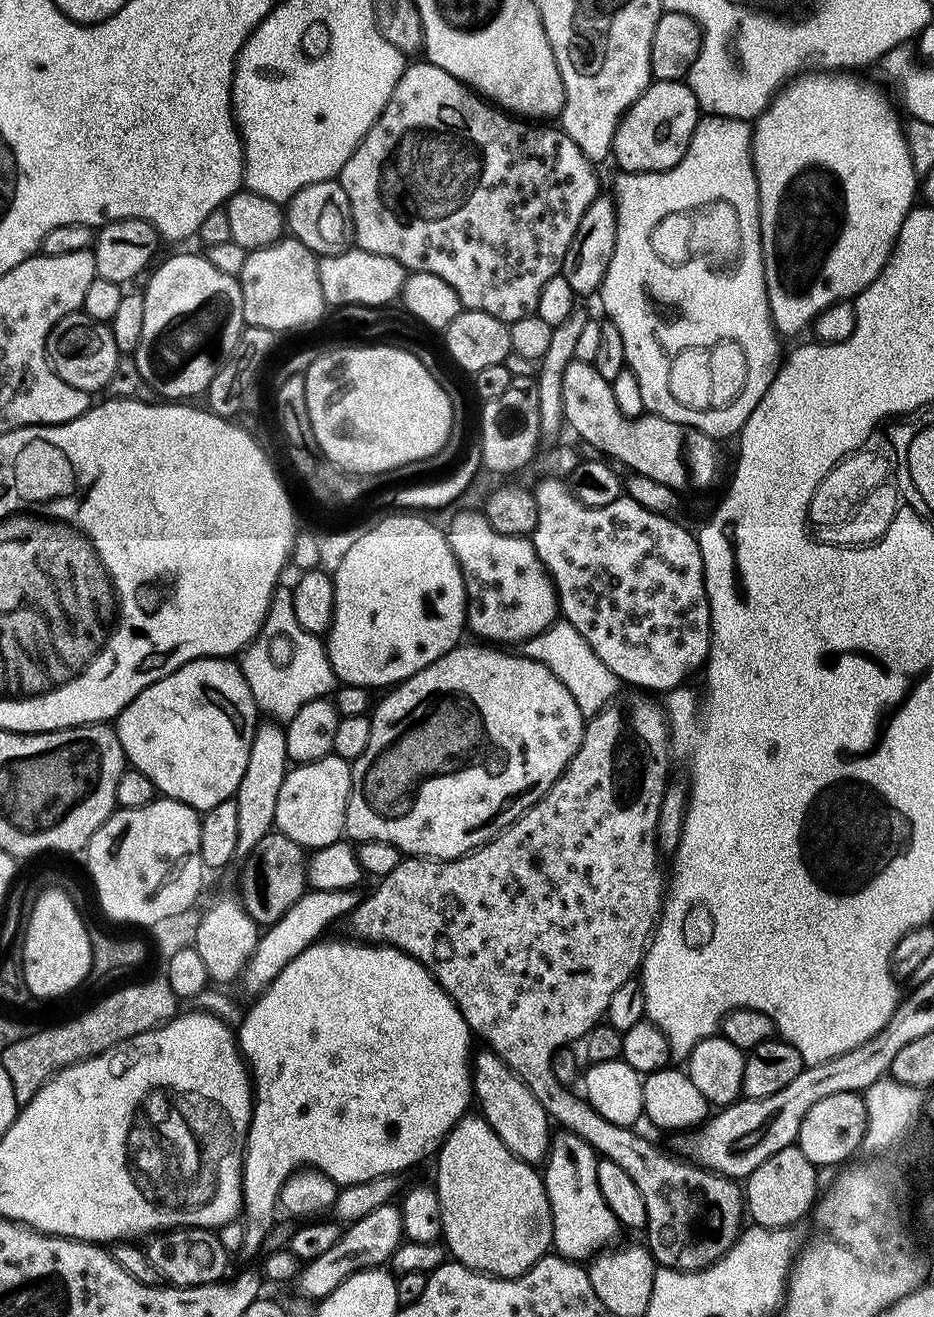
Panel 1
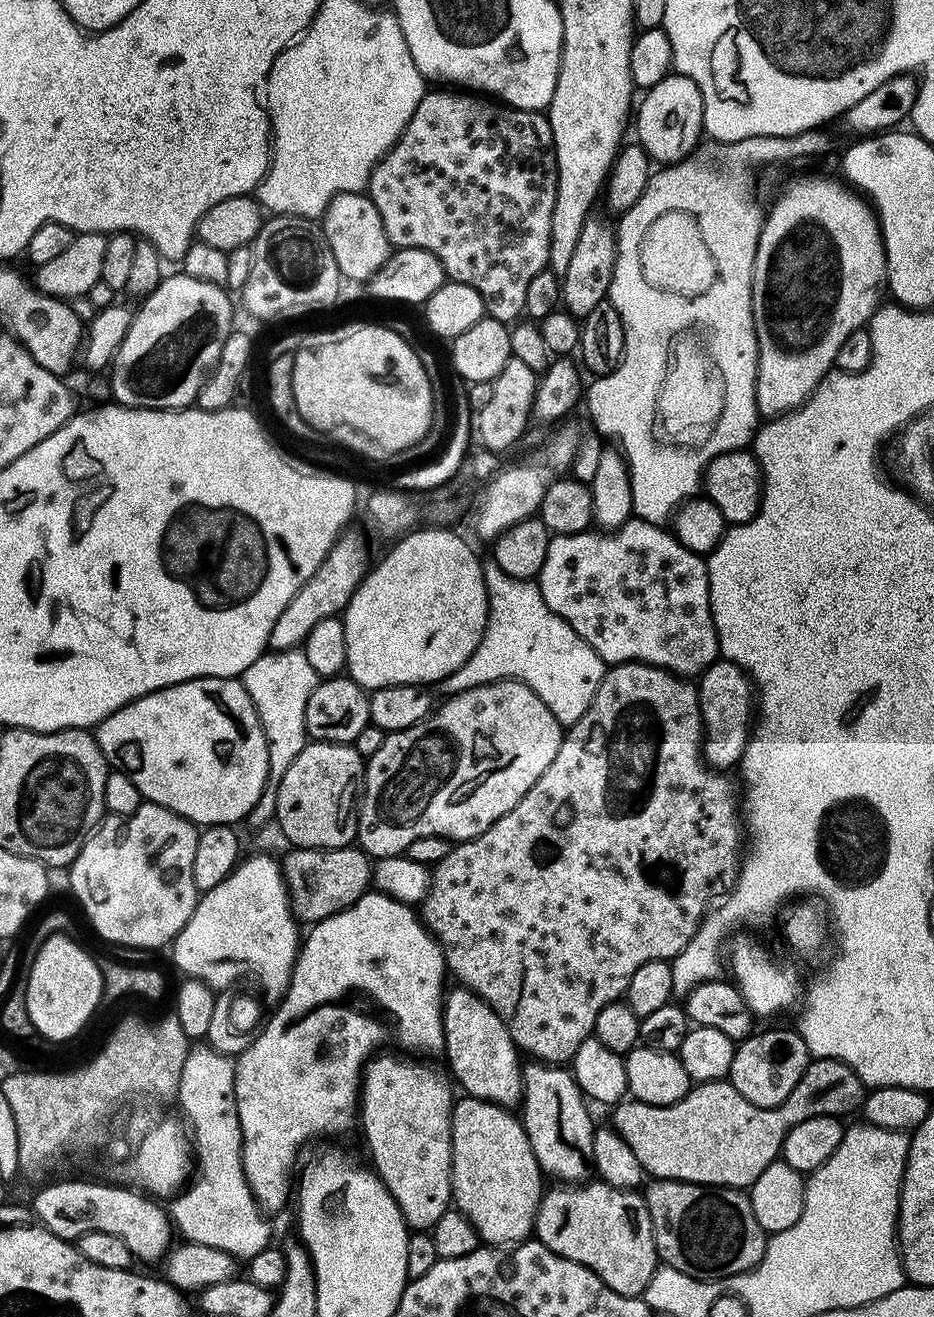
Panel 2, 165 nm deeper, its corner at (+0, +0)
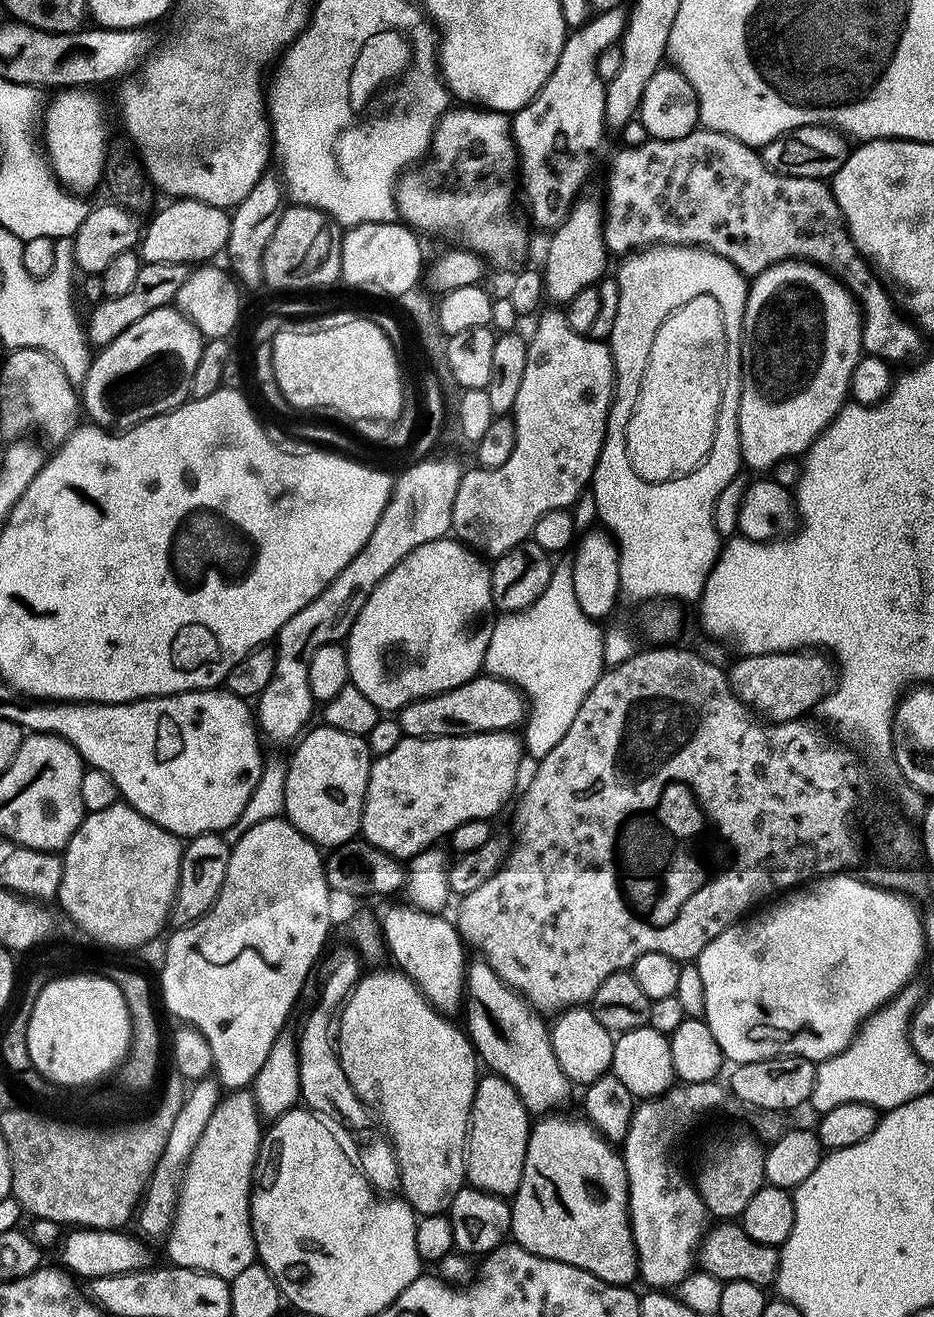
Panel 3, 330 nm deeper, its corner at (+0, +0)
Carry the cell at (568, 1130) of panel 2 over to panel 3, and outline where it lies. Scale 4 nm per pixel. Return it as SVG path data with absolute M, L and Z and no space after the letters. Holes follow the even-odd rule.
M469 967L466 972L466 1031L485 1069L506 1078L532 1114L552 1114L568 1100L574 1085L568 1079L552 1045L545 1017L535 1011L520 993L505 984L494 969Z

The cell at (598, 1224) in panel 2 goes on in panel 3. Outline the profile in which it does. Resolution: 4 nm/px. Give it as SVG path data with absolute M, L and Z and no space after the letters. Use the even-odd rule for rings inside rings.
M544 1114L532 1125L532 1132L528 1135L528 1153L524 1163L524 1177L520 1183L520 1189L511 1197L512 1205L512 1235L511 1239L520 1244L526 1250L538 1254L547 1260L557 1260L566 1262L570 1266L578 1266L598 1278L602 1282L619 1284L621 1286L631 1285L640 1274L640 1262L636 1253L634 1238L632 1237L632 1222L628 1213L628 1175L624 1165L624 1157L619 1151L614 1149L613 1141L604 1139L603 1132L587 1118L579 1120L576 1116L560 1116L564 1114Z

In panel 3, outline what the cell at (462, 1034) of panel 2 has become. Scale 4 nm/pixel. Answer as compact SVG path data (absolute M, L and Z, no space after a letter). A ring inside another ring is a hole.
M407 903L392 904L381 916L378 916L378 927L383 935L387 953L396 959L395 967L409 976L420 993L430 1001L438 1012L453 1014L465 1007L466 1004L466 969L470 961L464 957L466 945L460 939L460 930L447 915L426 912L423 908L414 908Z

